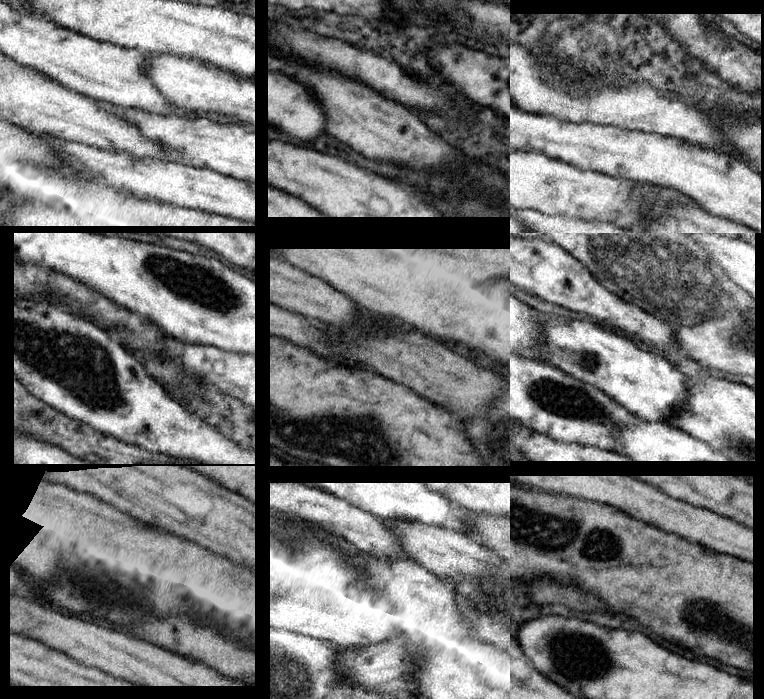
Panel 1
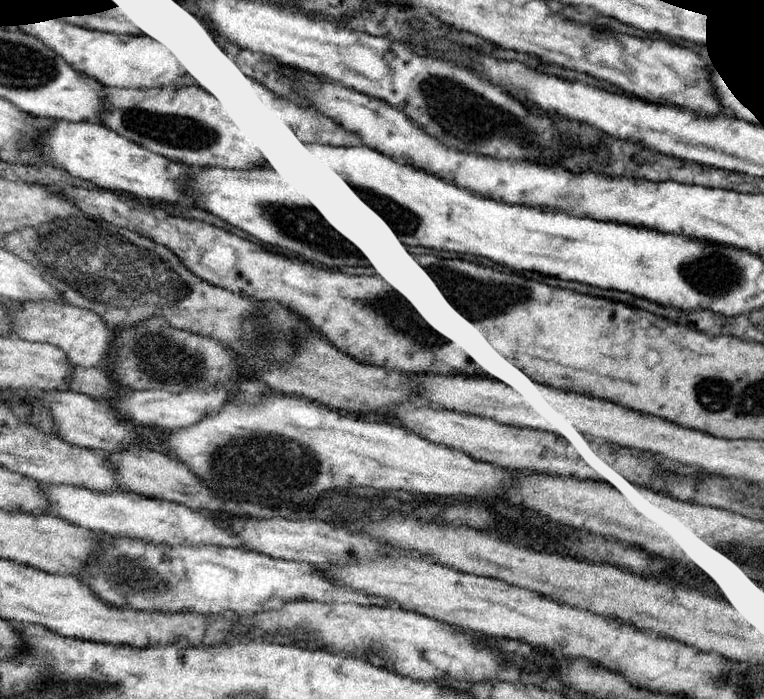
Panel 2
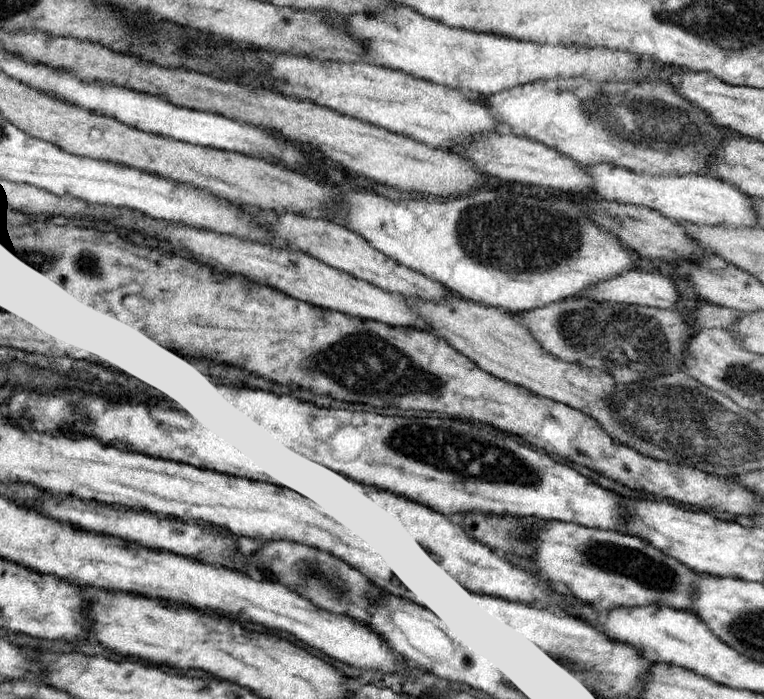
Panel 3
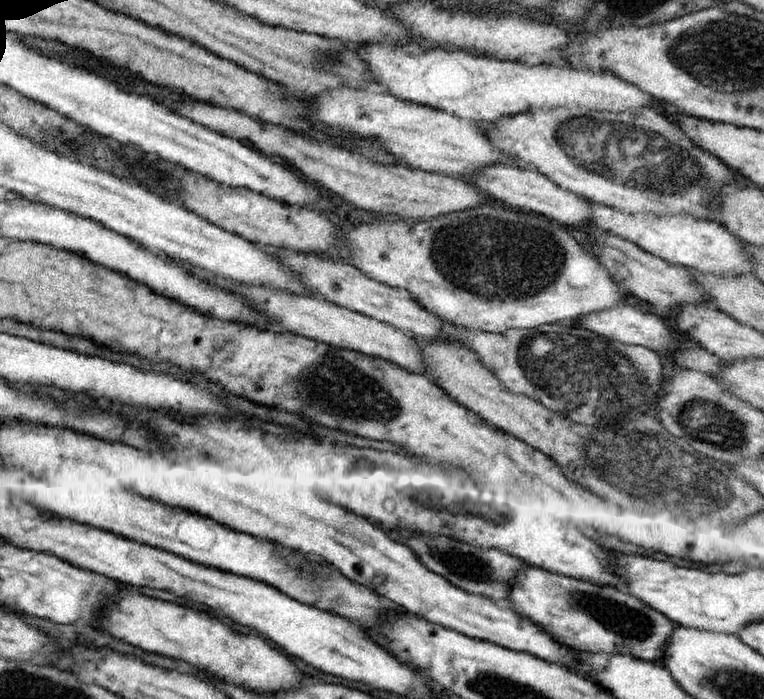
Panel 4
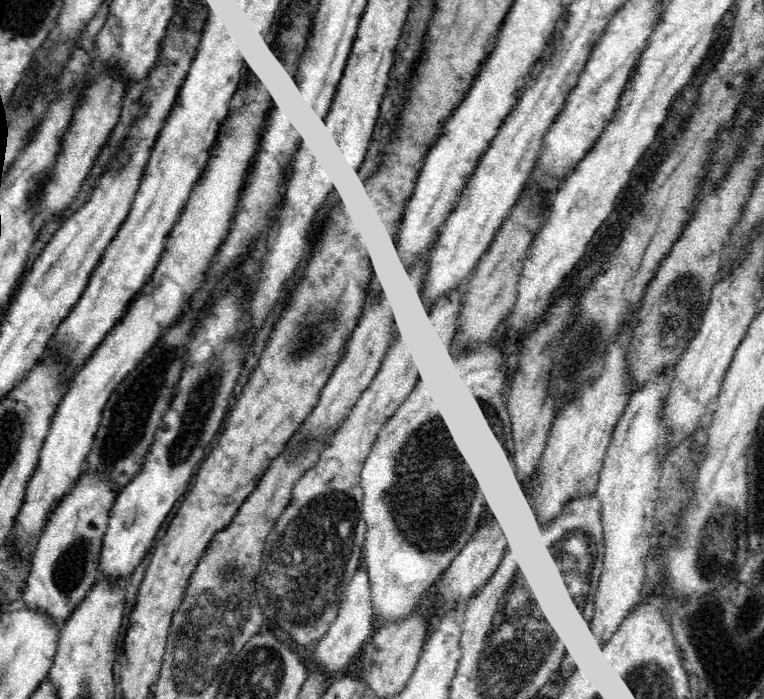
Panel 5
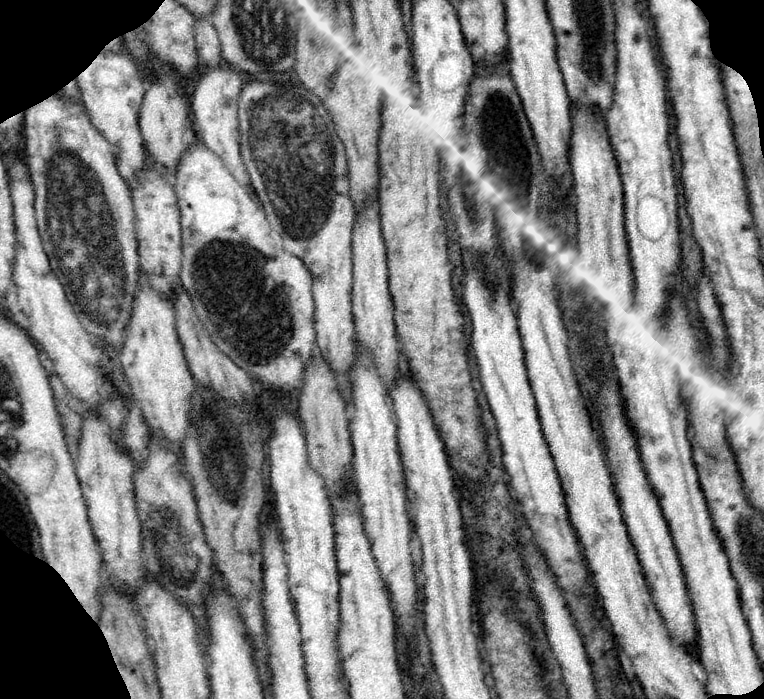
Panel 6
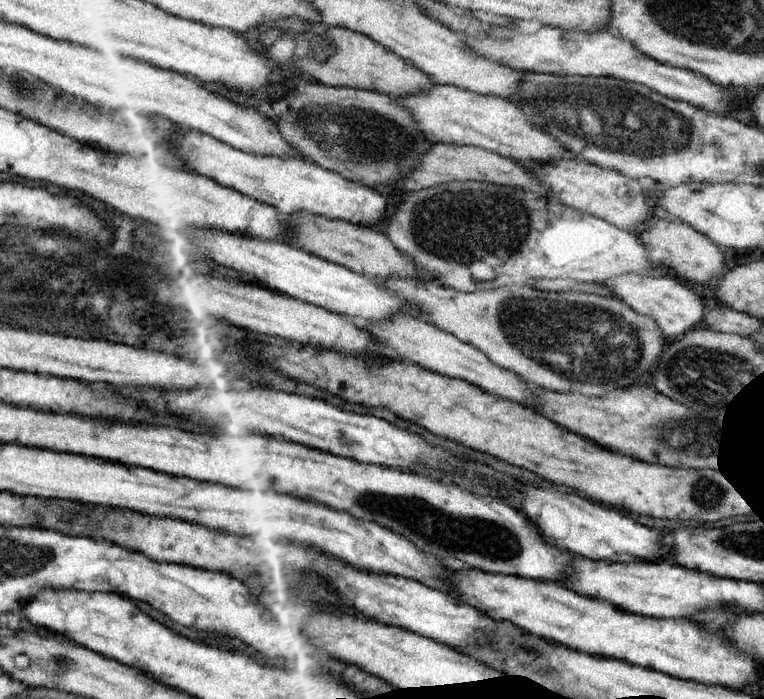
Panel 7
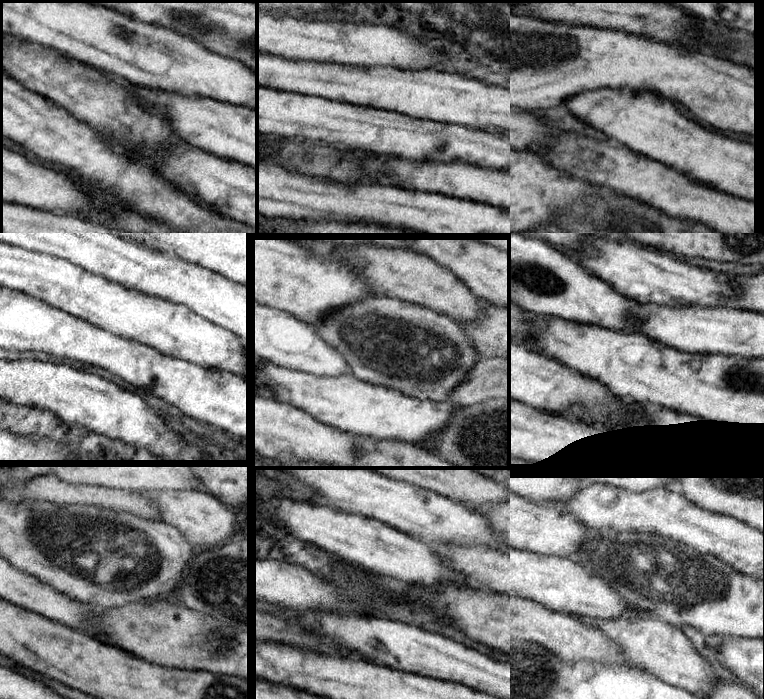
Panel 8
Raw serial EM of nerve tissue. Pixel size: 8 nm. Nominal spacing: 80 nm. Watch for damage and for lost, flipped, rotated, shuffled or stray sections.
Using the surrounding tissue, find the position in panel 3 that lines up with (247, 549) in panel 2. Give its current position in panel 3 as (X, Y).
(536, 146)

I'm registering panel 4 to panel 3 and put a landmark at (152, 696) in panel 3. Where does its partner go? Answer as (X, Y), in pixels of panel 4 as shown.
(128, 679)

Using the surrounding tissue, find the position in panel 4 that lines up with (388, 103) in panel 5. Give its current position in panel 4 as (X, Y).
(141, 358)

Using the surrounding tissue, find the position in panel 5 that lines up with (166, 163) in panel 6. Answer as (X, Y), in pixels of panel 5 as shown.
(410, 640)

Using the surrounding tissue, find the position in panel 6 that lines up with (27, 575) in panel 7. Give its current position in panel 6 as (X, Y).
(758, 522)

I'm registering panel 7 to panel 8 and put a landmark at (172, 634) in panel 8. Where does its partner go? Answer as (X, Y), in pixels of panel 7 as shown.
(655, 425)

